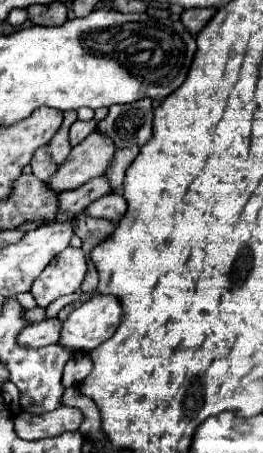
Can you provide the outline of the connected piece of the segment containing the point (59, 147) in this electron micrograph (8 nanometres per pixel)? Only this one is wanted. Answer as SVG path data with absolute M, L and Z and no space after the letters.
M65 111L63 113L63 125L55 133L55 137L47 145L43 145L35 151L35 155L31 159L31 167L33 167L33 175L37 179L47 181L47 177L51 177L51 173L55 173L55 169L59 169L59 165L69 155L69 151L71 151L69 127L73 125L75 119L77 119L75 111Z

